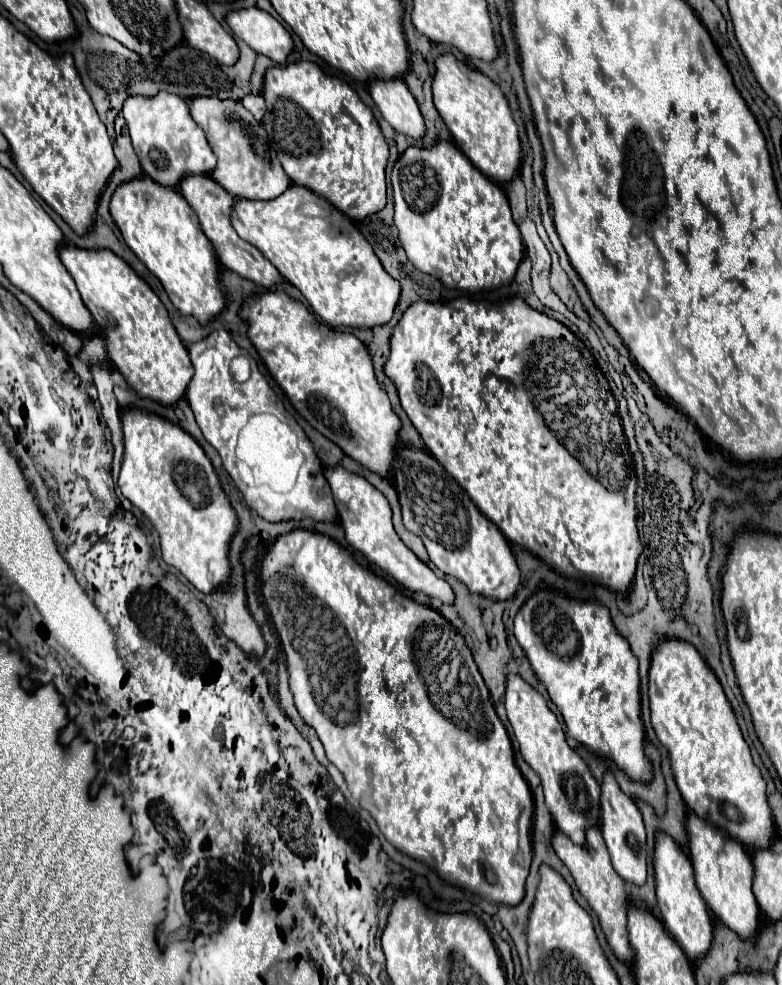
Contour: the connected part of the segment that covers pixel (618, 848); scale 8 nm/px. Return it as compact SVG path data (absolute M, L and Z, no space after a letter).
M605 772L603 784L601 784L601 832L605 838L605 844L609 848L609 856L613 862L615 872L633 884L645 884L647 876L647 850L645 850L645 826L641 820L641 814L635 806L635 802L625 796L613 776L613 772Z

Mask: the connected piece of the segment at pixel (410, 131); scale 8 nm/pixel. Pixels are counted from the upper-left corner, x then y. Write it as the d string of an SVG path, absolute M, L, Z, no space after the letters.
M401 78L371 80L369 94L395 132L401 132L411 138L421 138L425 134L425 124L419 106Z

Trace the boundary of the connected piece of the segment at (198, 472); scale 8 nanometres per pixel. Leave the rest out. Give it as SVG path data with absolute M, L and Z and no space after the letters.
M127 408L121 414L125 456L119 490L155 526L161 538L163 560L177 568L199 592L211 594L229 580L229 540L237 530L237 516L221 490L219 478L203 448L177 424Z

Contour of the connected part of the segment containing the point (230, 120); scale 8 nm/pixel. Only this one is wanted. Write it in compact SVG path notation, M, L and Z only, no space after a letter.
M199 96L189 100L189 110L193 120L203 128L209 146L217 158L217 166L211 172L211 178L221 184L231 196L251 200L273 200L291 186L291 180L283 172L265 128L239 100Z

